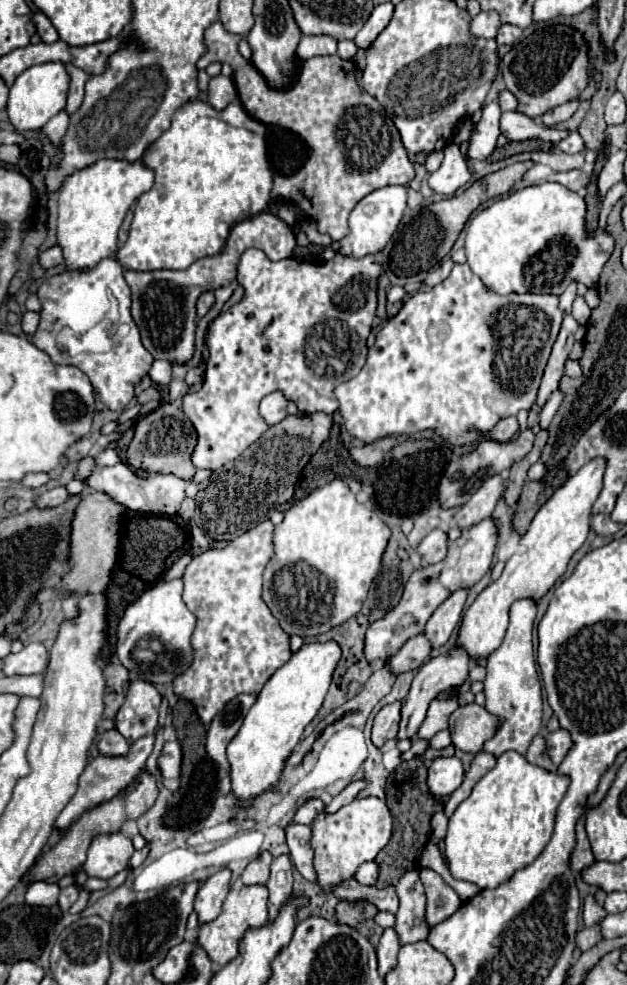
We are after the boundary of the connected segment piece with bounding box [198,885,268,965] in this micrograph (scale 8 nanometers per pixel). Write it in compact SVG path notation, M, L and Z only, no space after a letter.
M242 885L240 889L230 889L230 893L224 899L222 913L210 921L202 923L198 927L198 945L208 953L208 957L216 965L226 965L238 955L238 941L250 927L260 927L268 921L268 889L264 885Z

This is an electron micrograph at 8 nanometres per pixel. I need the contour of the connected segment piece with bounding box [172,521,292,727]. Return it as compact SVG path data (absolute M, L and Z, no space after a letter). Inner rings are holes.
M270 521L260 523L258 527L246 531L244 535L236 537L230 541L224 549L210 549L204 551L202 555L194 557L192 563L184 571L184 603L188 609L196 615L198 623L192 633L192 649L194 649L194 661L186 673L180 673L172 685L174 693L190 701L196 707L198 719L204 727L210 725L216 713L224 709L228 701L242 693L258 693L264 683L274 675L276 669L280 669L290 657L290 643L288 643L288 633L282 631L266 603L262 601L262 571L266 563L274 555L274 545L272 545L272 531L274 525Z

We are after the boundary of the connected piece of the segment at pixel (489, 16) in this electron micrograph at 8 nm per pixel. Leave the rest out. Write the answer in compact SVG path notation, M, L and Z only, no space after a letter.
M482 11L476 17L472 17L470 21L470 33L474 37L482 37L482 39L494 39L500 27L500 19L496 11Z

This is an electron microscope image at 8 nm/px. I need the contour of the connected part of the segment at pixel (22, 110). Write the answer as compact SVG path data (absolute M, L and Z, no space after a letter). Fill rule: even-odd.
M42 63L22 71L8 93L6 113L8 121L14 125L18 133L26 131L40 131L50 117L54 117L60 109L66 107L66 93L68 93L68 73L62 63Z

